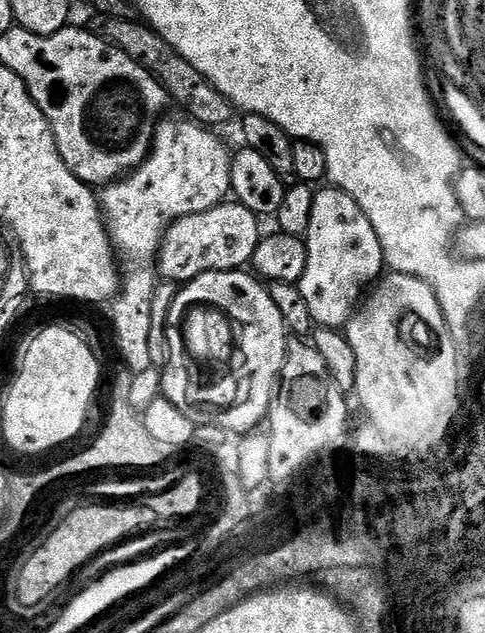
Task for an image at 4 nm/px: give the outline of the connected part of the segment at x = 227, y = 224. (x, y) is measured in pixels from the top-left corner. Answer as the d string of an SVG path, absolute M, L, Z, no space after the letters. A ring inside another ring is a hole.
M226 200L207 212L183 216L169 226L161 242L160 277L184 284L212 270L240 270L248 267L263 237L263 229L257 222L260 222L258 215L236 200Z

